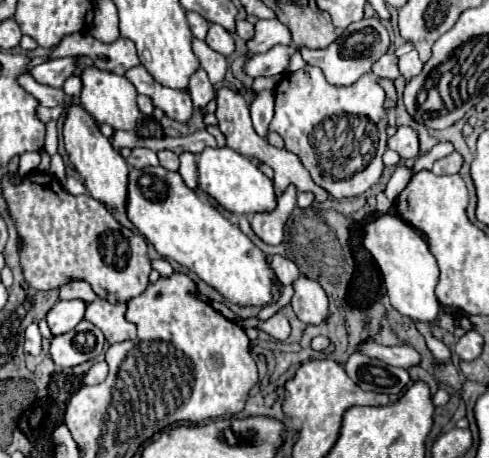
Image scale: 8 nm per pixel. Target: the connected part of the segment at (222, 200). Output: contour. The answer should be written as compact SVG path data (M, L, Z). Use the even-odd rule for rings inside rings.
M206 147L198 157L198 183L226 211L248 215L258 211L272 211L276 207L276 195L272 181L254 165L248 157L236 153L230 147Z

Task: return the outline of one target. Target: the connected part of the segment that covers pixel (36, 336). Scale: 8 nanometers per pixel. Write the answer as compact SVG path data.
M36 323L28 325L28 329L26 329L24 349L26 349L30 355L38 355L40 349L42 349L42 335L40 335L40 329L38 329Z

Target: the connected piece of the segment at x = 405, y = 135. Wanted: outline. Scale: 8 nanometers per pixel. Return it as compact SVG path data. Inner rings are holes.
M400 127L394 137L388 137L388 149L396 151L402 159L418 157L418 135L410 127Z

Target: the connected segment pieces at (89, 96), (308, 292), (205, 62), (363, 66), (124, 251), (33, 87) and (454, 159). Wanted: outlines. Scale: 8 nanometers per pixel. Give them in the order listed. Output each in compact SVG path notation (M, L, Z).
M94 65L82 67L80 73L82 79L82 91L80 91L80 103L84 105L84 109L98 121L98 123L108 123L114 129L126 129L126 131L134 131L138 121L142 119L142 113L136 107L136 89L132 89L132 83L116 73L108 73L104 69L96 69Z
M298 277L294 283L292 309L302 323L322 323L328 317L328 299L318 281Z
M192 39L192 49L200 61L200 67L208 73L210 81L212 83L220 83L226 75L226 69L228 69L228 61L224 55L216 53L214 49L208 47L206 41L200 41L200 39Z
M362 19L360 23L354 23L350 29L364 29L368 25L376 25L376 33L378 33L378 43L372 45L372 55L370 57L344 57L342 55L342 41L334 41L332 45L328 45L328 49L308 49L308 47L300 47L300 55L308 65L316 65L324 71L326 79L334 85L352 85L356 83L362 75L366 75L374 61L386 53L388 47L388 33L384 31L384 27L380 25L378 19Z
M30 173L26 177L18 177L16 183L10 183L8 179L2 181L4 197L10 203L10 213L14 213L16 219L16 229L18 235L22 237L22 251L20 251L20 263L24 269L26 281L34 289L54 289L60 287L68 279L84 279L92 285L94 293L100 299L108 299L112 303L126 303L148 287L148 275L152 271L150 259L146 255L146 239L126 227L122 227L110 213L108 209L92 199L88 193L86 195L70 195L64 191L64 187L56 181L54 175L50 173Z
M22 73L18 83L32 95L38 99L40 105L44 107L56 107L56 105L62 105L66 101L66 95L62 89L54 89L54 87L48 87L48 85L42 85L38 83L30 73Z
M454 151L450 157L446 157L446 159L442 159L442 161L436 161L436 163L434 163L434 167L432 167L432 173L434 173L434 175L458 173L458 171L460 171L460 167L462 167L462 163L464 163L462 155L460 155L458 151Z

